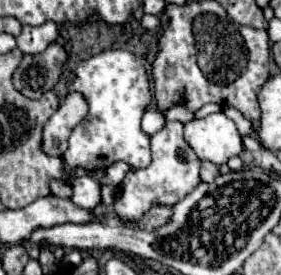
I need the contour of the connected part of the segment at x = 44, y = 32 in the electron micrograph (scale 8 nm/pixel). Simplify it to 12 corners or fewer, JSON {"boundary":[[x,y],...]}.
{"boundary":[[47,21],[23,27],[17,47],[25,55],[43,53],[59,37],[59,25]]}

